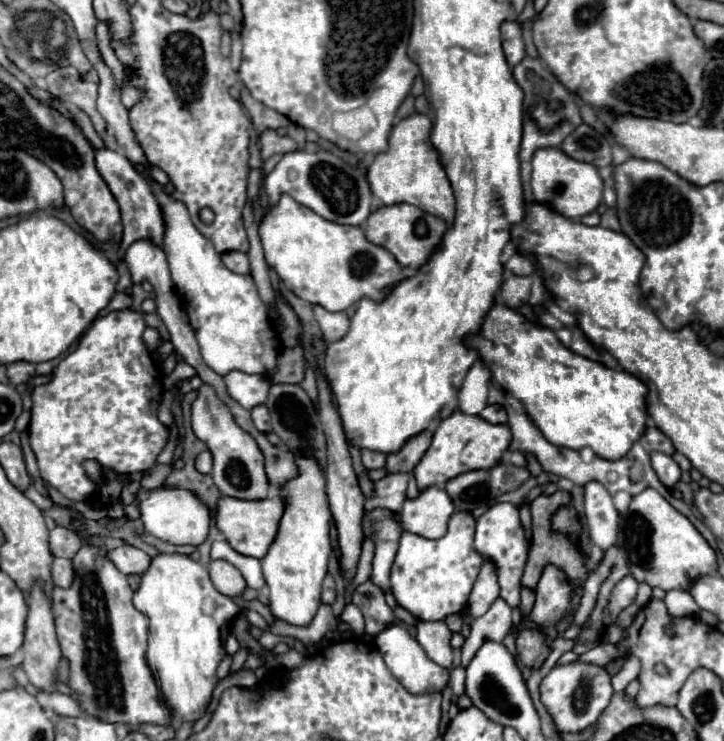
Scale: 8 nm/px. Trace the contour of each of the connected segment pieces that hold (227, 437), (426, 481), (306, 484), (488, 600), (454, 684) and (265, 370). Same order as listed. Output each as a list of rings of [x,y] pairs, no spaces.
[[[201,384],[197,390],[199,396],[193,404],[193,430],[195,434],[209,446],[213,454],[213,482],[219,488],[223,496],[241,498],[241,500],[263,500],[269,496],[269,478],[265,476],[265,460],[261,456],[261,450],[257,448],[257,442],[253,436],[249,436],[245,430],[241,430],[229,408],[219,402],[215,390],[209,384]]]
[[[455,410],[455,414],[447,420],[443,420],[431,440],[429,450],[421,458],[421,462],[415,466],[413,474],[417,480],[419,490],[425,490],[435,484],[443,484],[463,472],[471,470],[489,470],[493,464],[501,462],[503,452],[511,444],[511,432],[505,424],[489,424],[487,420],[481,420],[481,416],[469,416],[461,410]]]
[[[295,456],[295,460],[297,476],[283,488],[285,512],[281,516],[277,536],[261,564],[265,582],[271,592],[269,608],[273,616],[289,624],[307,626],[321,604],[321,582],[327,574],[327,562],[331,554],[331,510],[325,494],[325,472],[317,468],[317,460],[309,460],[309,456]]]
[[[485,558],[483,566],[481,566],[481,572],[477,576],[477,582],[473,586],[473,592],[469,596],[469,612],[471,612],[471,616],[473,618],[483,616],[497,596],[499,596],[497,570],[495,570],[495,564],[489,558]]]
[[[463,666],[451,670],[451,688],[453,688],[453,696],[457,698],[465,692],[465,668]]]
[[[149,178],[149,184],[165,212],[165,244],[161,248],[167,254],[175,289],[183,293],[185,310],[195,330],[203,362],[221,376],[231,370],[271,376],[277,366],[279,344],[275,336],[269,336],[269,328],[273,326],[251,274],[241,276],[229,272],[213,244],[191,222],[185,204],[173,200],[155,180]]]

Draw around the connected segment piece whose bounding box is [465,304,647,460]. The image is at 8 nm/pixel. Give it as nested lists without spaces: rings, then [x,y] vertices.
[[[493,304],[479,332],[467,336],[465,344],[469,348],[475,348],[481,356],[481,362],[489,368],[493,378],[513,398],[525,404],[529,418],[537,424],[537,428],[543,432],[543,436],[551,444],[573,448],[573,450],[581,450],[589,446],[601,458],[619,460],[631,450],[633,442],[641,438],[645,430],[645,420],[647,420],[647,408],[645,408],[647,386],[629,372],[611,370],[599,362],[593,362],[589,358],[583,358],[571,352],[567,346],[563,346],[557,340],[551,328],[531,326],[531,322],[523,320],[523,316],[511,310],[509,306]]]

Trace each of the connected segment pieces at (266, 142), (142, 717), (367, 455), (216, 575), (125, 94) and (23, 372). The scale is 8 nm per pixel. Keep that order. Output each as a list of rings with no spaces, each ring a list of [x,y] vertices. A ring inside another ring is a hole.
[[[265,130],[261,134],[261,158],[267,160],[273,154],[287,154],[297,150],[295,140],[291,140],[289,136],[279,136],[275,130]]]
[[[83,540],[83,546],[71,558],[75,580],[69,588],[53,588],[51,604],[57,628],[57,640],[61,646],[63,656],[69,660],[69,680],[67,686],[71,688],[75,700],[79,702],[81,710],[93,718],[105,722],[123,722],[123,724],[171,724],[169,710],[157,690],[153,674],[145,660],[147,650],[147,622],[145,614],[133,608],[133,590],[127,582],[127,576],[115,568],[115,564],[107,558],[107,550],[91,546]]]
[[[361,450],[361,462],[367,468],[383,468],[385,466],[385,454],[381,452],[371,452],[371,450]]]
[[[213,560],[209,564],[209,576],[211,576],[211,582],[215,584],[215,588],[225,594],[225,596],[241,596],[241,592],[247,588],[241,572],[225,562],[225,560]]]
[[[125,80],[125,84],[123,84],[123,88],[121,88],[121,98],[123,98],[123,104],[125,104],[125,108],[128,110],[131,109],[139,100],[141,100],[141,92],[137,90],[137,88],[133,88],[127,80]]]
[[[13,362],[7,366],[7,376],[11,384],[25,384],[31,376],[35,376],[35,364],[31,362]]]

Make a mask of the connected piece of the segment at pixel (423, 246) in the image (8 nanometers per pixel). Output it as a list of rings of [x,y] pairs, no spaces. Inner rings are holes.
[[[393,204],[393,206],[381,206],[369,216],[365,234],[373,244],[387,248],[403,268],[421,268],[423,264],[427,264],[429,256],[441,244],[445,230],[447,224],[441,218],[431,216],[411,204]]]

